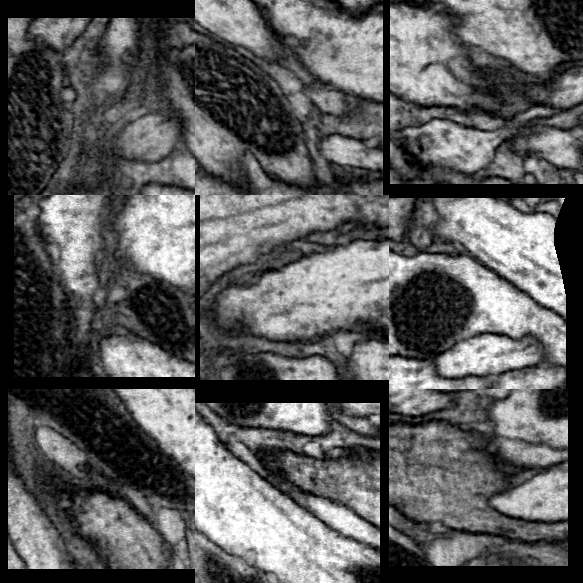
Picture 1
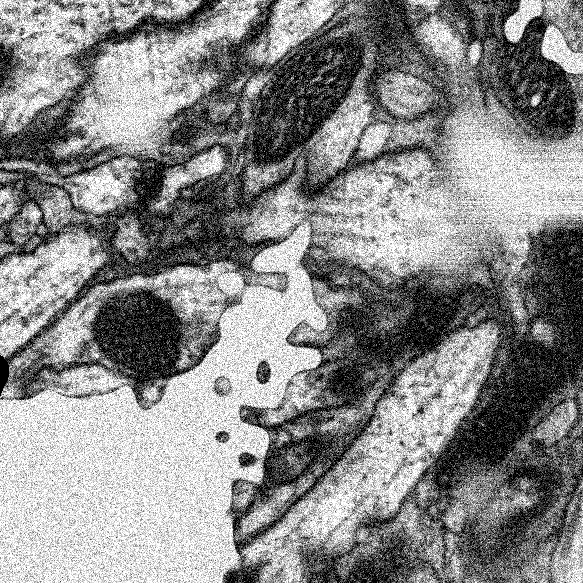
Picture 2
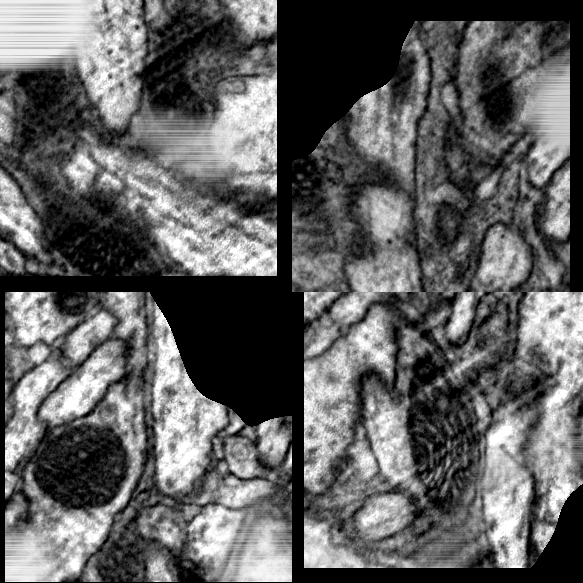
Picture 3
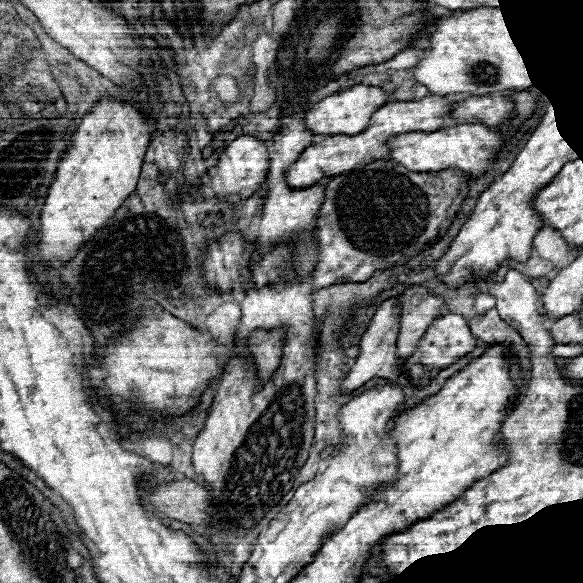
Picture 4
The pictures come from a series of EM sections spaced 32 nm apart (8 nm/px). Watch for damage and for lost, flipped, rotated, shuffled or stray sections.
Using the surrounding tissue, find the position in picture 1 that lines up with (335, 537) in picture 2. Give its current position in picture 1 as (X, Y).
(277, 555)

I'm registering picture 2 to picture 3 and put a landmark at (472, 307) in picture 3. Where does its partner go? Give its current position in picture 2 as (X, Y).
(184, 167)

